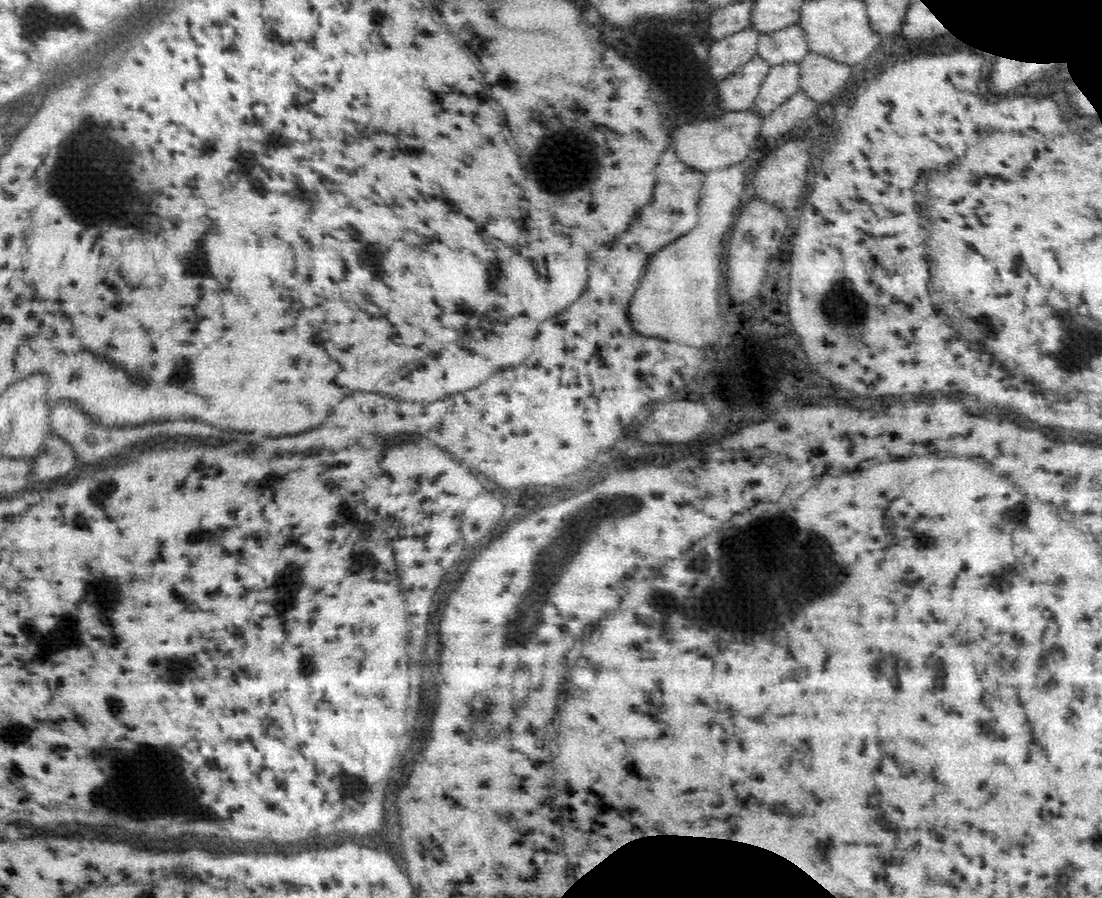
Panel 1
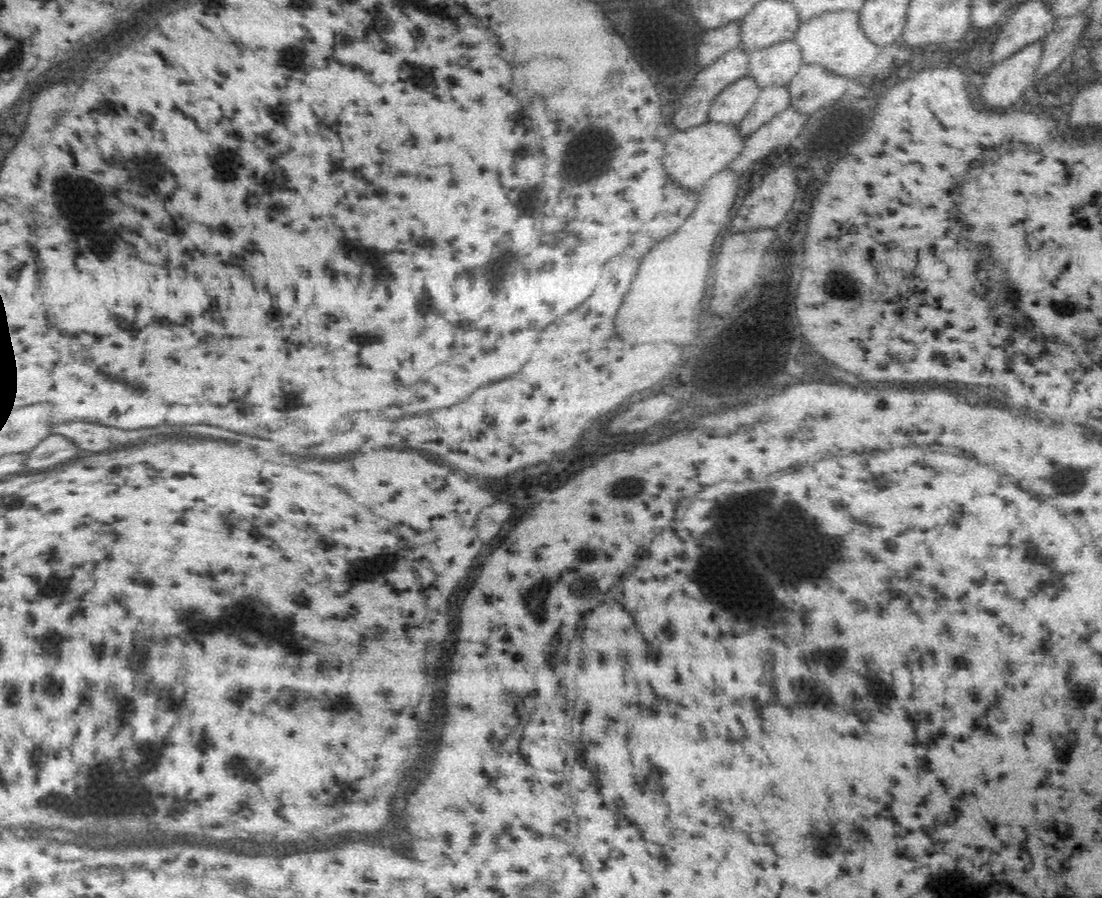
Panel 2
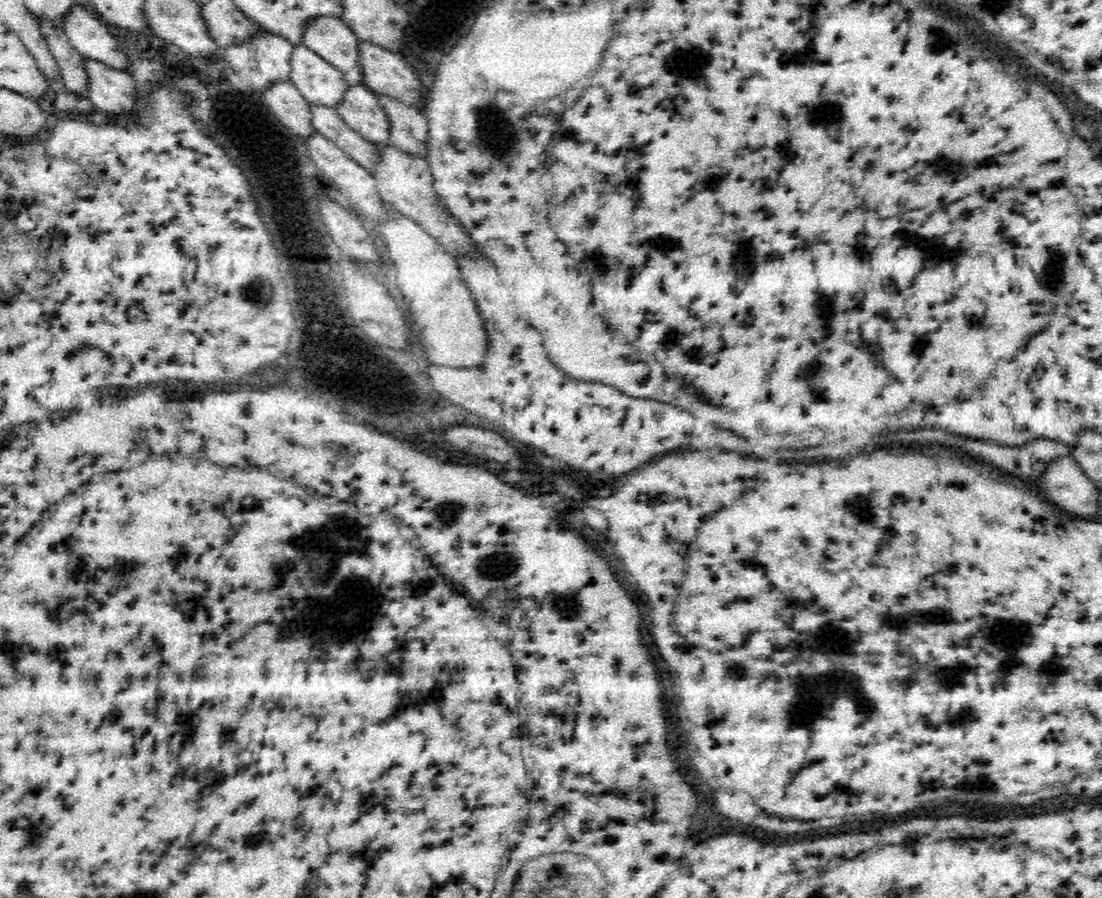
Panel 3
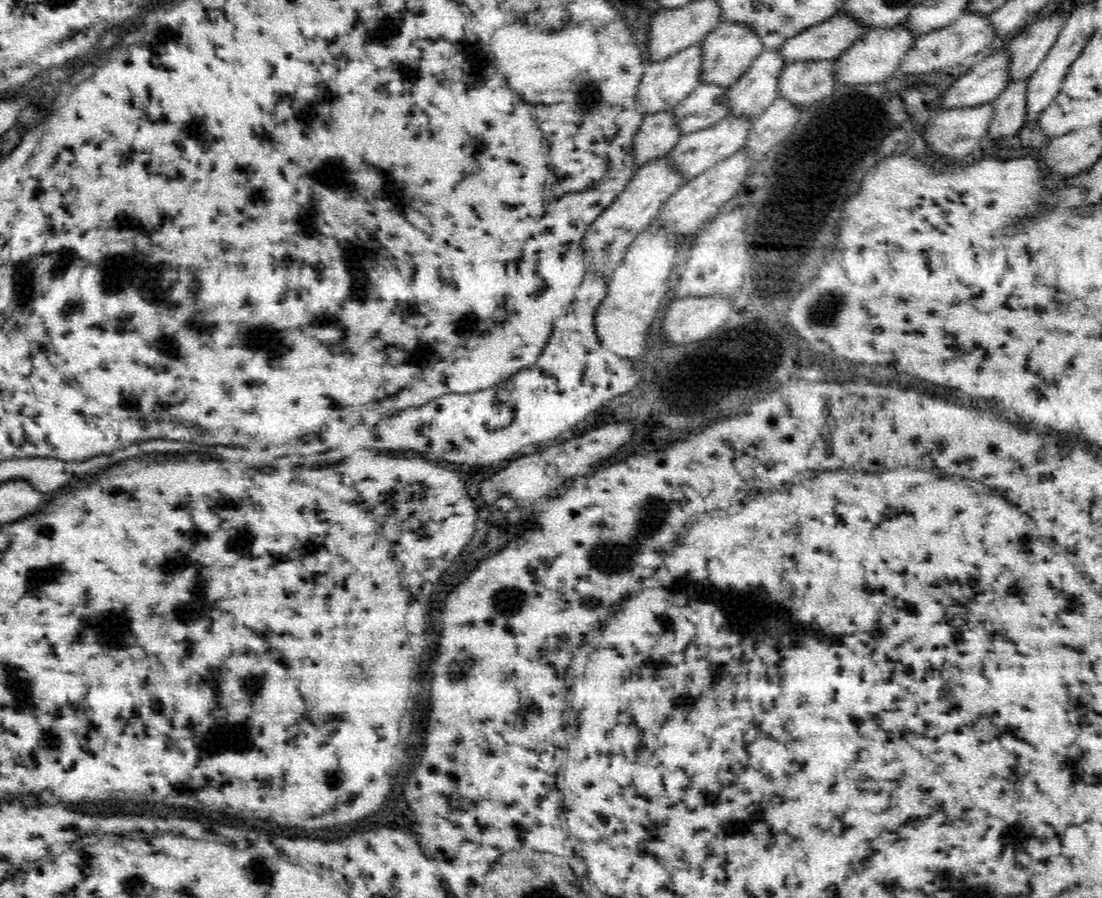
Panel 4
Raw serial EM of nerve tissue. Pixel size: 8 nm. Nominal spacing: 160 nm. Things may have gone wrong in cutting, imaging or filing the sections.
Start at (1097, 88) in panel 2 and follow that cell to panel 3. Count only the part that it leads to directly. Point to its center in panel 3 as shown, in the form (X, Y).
(10, 114)

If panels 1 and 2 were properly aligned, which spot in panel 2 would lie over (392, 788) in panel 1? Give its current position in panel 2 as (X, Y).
(403, 793)

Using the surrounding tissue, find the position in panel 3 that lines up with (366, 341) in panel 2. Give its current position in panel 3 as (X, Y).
(728, 326)

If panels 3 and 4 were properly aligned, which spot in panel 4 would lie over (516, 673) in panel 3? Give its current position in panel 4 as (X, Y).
(572, 678)

